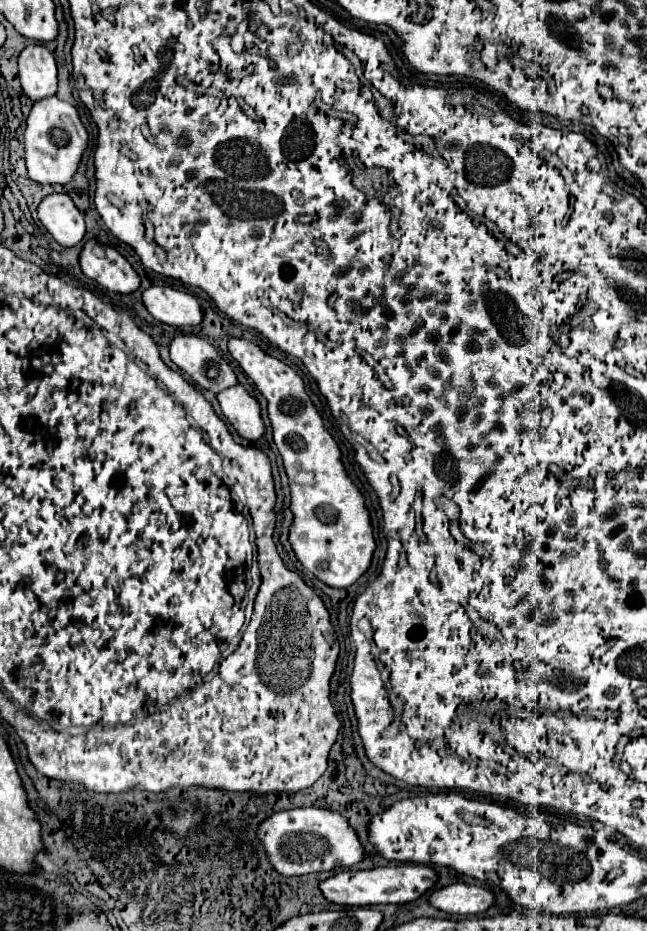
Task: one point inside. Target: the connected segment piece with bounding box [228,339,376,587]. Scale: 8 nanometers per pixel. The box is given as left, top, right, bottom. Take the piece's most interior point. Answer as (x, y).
(330, 533)

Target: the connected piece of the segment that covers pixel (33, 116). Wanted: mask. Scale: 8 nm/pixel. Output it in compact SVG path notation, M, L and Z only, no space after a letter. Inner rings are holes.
M44 97L36 101L30 109L24 131L28 177L38 183L52 183L52 185L68 183L78 167L86 143L88 143L88 133L78 117L78 111L70 103L58 97Z

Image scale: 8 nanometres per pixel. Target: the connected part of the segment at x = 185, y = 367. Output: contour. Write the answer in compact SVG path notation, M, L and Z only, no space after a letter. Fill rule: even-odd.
M178 335L170 341L170 359L202 389L220 393L236 383L230 365L198 335Z

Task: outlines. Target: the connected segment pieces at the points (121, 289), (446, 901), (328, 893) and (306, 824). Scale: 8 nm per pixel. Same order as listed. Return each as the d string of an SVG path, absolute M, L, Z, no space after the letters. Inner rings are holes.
M88 239L80 253L82 273L96 281L100 287L116 293L132 293L140 287L140 277L132 265L108 245L100 245L96 239Z
M454 883L448 887L436 889L430 895L428 903L452 915L476 915L476 913L484 913L494 903L494 895L484 887Z
M388 865L364 871L340 871L324 879L318 887L322 895L336 905L366 907L378 903L408 903L424 895L436 883L436 871L428 865Z
M290 809L290 811L278 811L270 817L266 817L258 829L256 837L266 851L268 863L286 877L292 875L306 875L314 871L330 871L338 865L350 867L364 859L364 849L354 833L354 829L348 825L348 821L334 811L328 809Z

